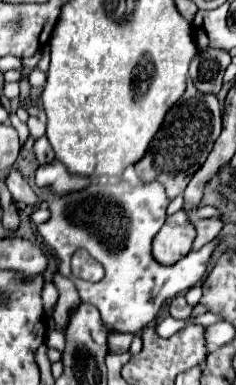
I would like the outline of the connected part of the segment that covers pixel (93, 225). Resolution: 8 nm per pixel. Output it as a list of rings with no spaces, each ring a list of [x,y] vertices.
[[[128,181],[110,185],[98,183],[88,185],[82,191],[54,195],[48,203],[50,219],[36,227],[42,241],[60,259],[58,271],[64,277],[74,281],[74,275],[70,273],[70,257],[76,249],[86,249],[96,261],[104,265],[106,275],[100,283],[74,281],[74,285],[82,301],[90,301],[98,307],[104,323],[112,327],[112,331],[142,331],[156,319],[166,299],[176,297],[180,291],[188,291],[206,273],[210,255],[214,253],[218,239],[197,251],[191,250],[174,265],[160,265],[152,257],[150,243],[162,227],[162,221],[166,219],[168,203],[170,199],[166,197],[158,181],[138,183],[136,187],[132,187]]]

